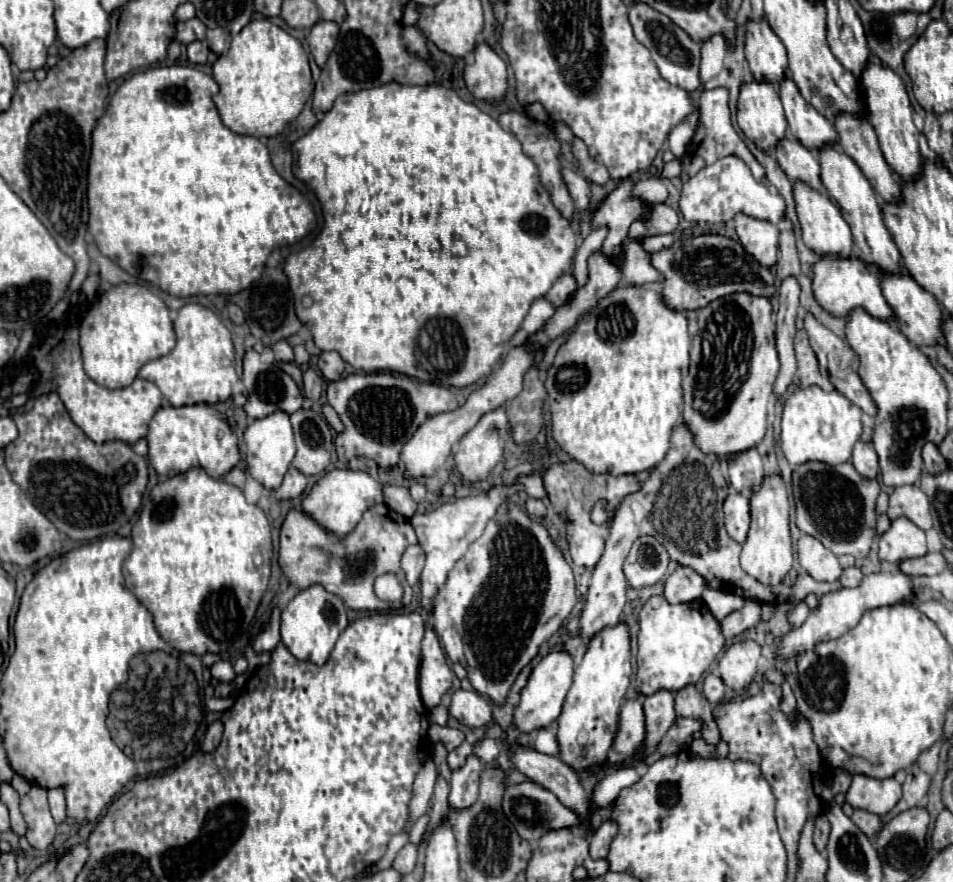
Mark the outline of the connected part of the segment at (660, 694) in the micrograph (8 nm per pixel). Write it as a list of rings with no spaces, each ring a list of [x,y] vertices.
[[[657,691],[649,695],[643,703],[645,721],[647,721],[647,739],[645,739],[645,755],[653,753],[657,743],[661,741],[670,726],[677,719],[674,707],[674,694],[671,691]]]

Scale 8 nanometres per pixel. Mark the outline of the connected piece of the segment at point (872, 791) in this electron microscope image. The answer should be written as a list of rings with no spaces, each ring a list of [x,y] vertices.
[[[855,775],[847,791],[847,803],[875,815],[887,815],[901,799],[901,785],[895,779],[873,779]]]

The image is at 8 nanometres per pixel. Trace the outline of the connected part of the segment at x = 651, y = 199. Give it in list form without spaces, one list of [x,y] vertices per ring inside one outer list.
[[[649,177],[649,179],[641,179],[635,185],[633,195],[641,197],[645,203],[665,203],[667,189],[659,177]]]

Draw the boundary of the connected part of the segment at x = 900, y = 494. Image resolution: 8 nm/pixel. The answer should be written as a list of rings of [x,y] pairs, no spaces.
[[[909,485],[909,487],[897,487],[889,495],[889,509],[887,517],[899,519],[907,517],[913,521],[919,529],[929,531],[931,529],[931,511],[929,511],[929,499],[921,491],[919,485]]]

